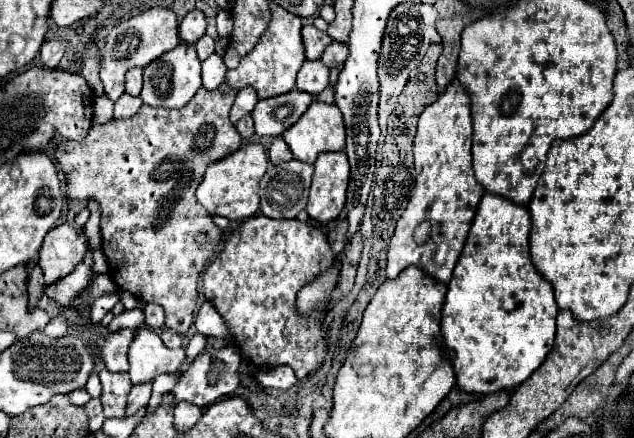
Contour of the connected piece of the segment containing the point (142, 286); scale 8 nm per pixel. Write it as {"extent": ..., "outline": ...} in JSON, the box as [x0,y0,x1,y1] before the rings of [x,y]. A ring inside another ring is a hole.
{"extent":[54,83,242,333],"outline":[[[222,83],[218,89],[200,89],[188,105],[182,109],[162,109],[148,107],[142,109],[126,121],[110,121],[106,125],[92,125],[88,139],[84,143],[64,141],[56,147],[54,159],[66,177],[66,195],[74,203],[96,201],[102,211],[100,233],[102,251],[108,259],[108,269],[114,283],[130,291],[136,299],[146,303],[158,303],[166,311],[166,327],[178,333],[186,333],[192,327],[196,299],[198,299],[198,279],[222,245],[222,229],[212,221],[210,213],[196,201],[194,191],[202,183],[204,171],[212,161],[218,161],[234,153],[242,145],[242,137],[230,123],[228,113],[234,103],[236,89]],[[206,231],[212,239],[208,249],[198,249],[194,235]]]}

